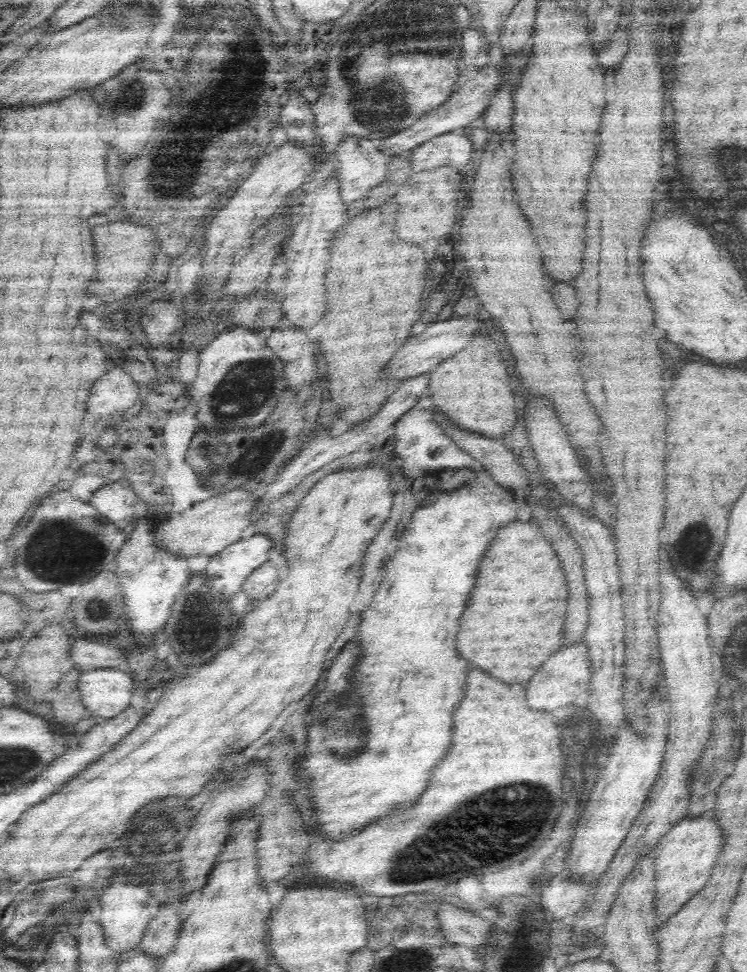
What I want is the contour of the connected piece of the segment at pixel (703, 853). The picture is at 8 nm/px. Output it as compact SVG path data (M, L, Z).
M686 817L670 828L653 849L655 859L655 910L658 916L672 916L686 905L704 886L720 858L724 832L714 818Z

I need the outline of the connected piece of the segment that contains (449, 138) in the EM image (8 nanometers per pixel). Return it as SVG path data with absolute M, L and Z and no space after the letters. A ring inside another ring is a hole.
M461 131L435 136L412 150L414 172L433 169L446 164L464 168L472 156L472 143Z

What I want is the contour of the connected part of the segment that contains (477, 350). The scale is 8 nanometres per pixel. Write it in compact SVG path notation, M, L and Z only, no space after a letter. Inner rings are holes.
M476 334L462 350L446 357L438 368L431 371L427 395L431 397L438 412L446 414L452 422L458 422L461 430L500 438L516 426L516 414L520 418L520 403L510 388L510 374L500 358L494 340L484 334ZM518 408L518 412L516 412Z

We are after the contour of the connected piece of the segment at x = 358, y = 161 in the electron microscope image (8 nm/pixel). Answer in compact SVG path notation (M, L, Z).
M348 136L340 142L338 150L334 152L333 159L336 162L337 170L340 171L338 175L339 192L346 206L364 198L370 188L380 184L382 176L387 172L387 162L389 161L388 156L382 150L372 145L372 140L355 136Z

